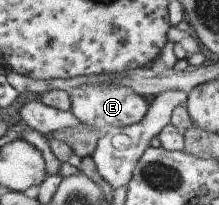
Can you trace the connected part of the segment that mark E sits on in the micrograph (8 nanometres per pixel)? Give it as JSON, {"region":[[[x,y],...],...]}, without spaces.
{"region":[[[110,83],[88,84],[70,90],[72,113],[89,127],[105,132],[113,128],[125,128],[140,123],[150,111],[150,104],[133,89],[126,86],[112,86]]]}

